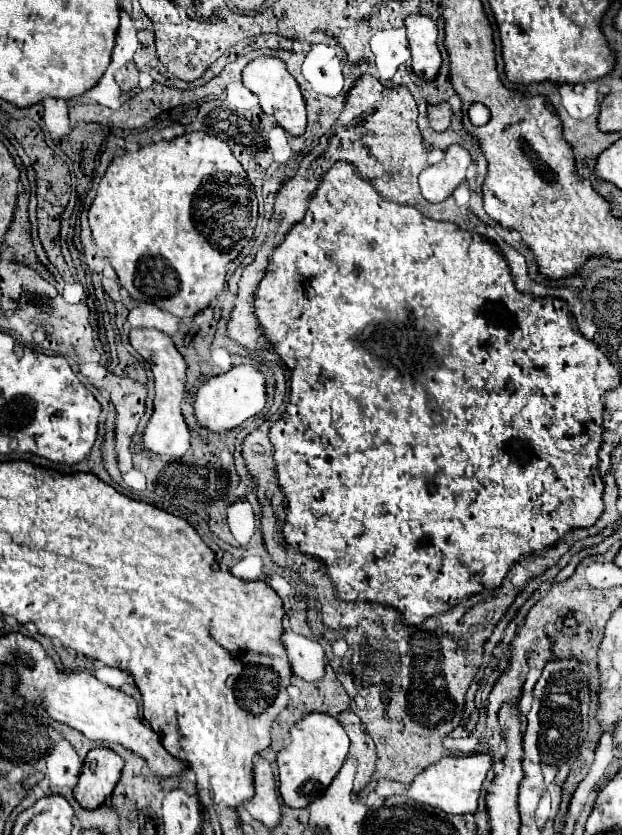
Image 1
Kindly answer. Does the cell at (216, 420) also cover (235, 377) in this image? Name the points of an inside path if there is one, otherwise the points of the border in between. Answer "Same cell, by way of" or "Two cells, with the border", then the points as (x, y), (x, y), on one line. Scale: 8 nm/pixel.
Same cell, by way of (229, 392)

